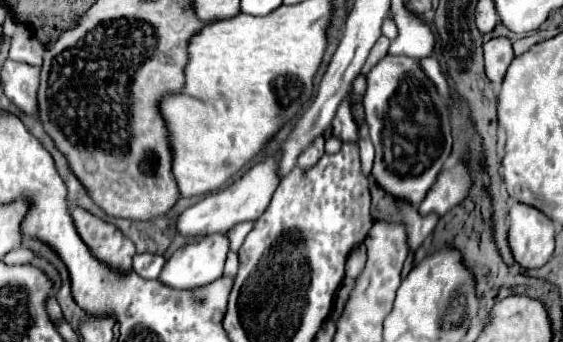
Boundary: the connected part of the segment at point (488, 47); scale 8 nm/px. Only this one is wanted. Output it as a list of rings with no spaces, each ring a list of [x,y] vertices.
[[[495,37],[491,41],[487,41],[483,45],[485,49],[485,71],[487,71],[487,77],[493,81],[493,83],[501,83],[505,73],[507,73],[507,67],[511,65],[513,61],[513,47],[511,47],[511,39],[507,37]]]

